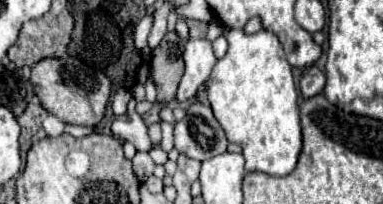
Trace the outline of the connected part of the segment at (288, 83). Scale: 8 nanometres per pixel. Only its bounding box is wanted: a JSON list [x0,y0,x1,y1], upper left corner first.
[206,28,302,176]

